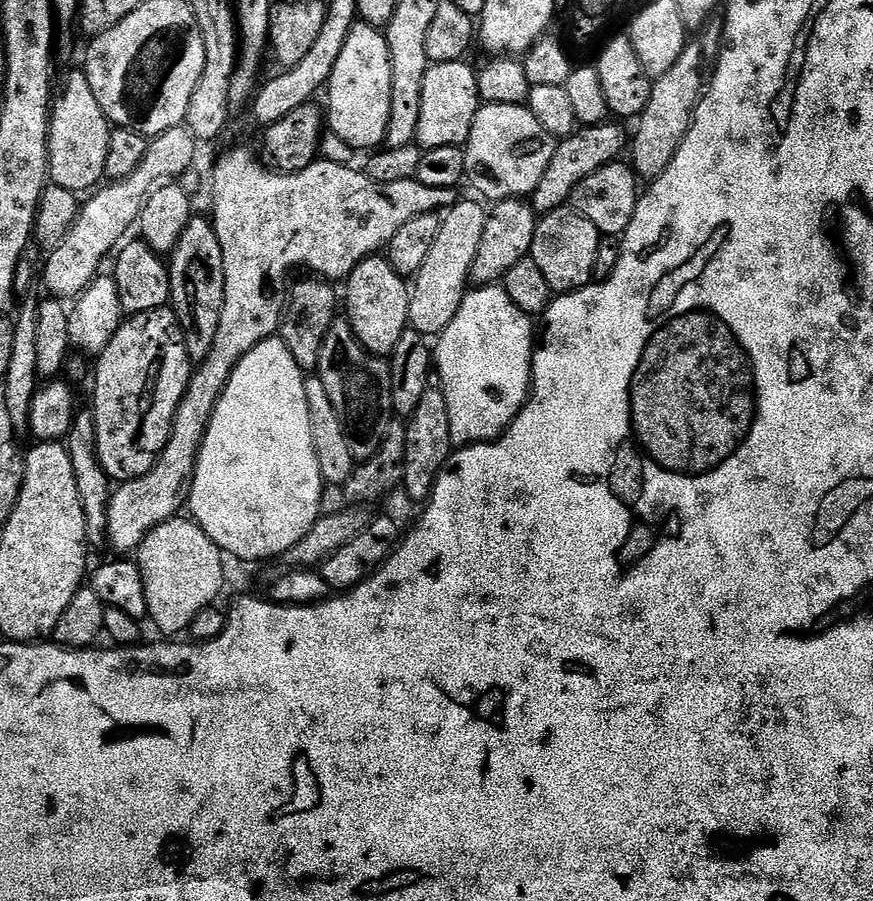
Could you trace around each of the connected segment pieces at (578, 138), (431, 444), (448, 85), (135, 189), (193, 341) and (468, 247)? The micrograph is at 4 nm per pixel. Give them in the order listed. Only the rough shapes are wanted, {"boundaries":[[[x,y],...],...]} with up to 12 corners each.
{"boundaries":[[[616,122],[563,137],[530,197],[537,214],[571,201],[594,170],[625,155]],[[430,384],[405,423],[403,492],[432,493],[454,450],[449,407]],[[464,60],[429,63],[421,149],[468,143],[482,106]],[[181,126],[149,143],[130,178],[83,201],[47,253],[43,287],[75,298],[125,239],[140,207],[195,162]],[[193,215],[168,264],[188,356],[214,346],[226,298],[216,226]],[[479,199],[443,213],[410,288],[425,338],[454,322],[488,214]]]}

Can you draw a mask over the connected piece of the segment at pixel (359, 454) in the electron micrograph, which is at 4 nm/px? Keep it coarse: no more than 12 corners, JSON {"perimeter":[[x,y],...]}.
{"perimeter":[[337,318],[318,374],[350,454],[376,453],[394,423],[391,369]]}

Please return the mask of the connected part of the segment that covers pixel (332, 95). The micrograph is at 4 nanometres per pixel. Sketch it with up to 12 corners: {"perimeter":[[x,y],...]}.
{"perimeter":[[357,22],[326,85],[326,124],[354,150],[390,126],[390,50]]}

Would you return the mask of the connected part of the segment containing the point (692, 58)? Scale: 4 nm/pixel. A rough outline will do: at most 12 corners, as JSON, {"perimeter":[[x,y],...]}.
{"perimeter":[[719,31],[655,77],[630,140],[637,177],[674,162],[706,88]]}

